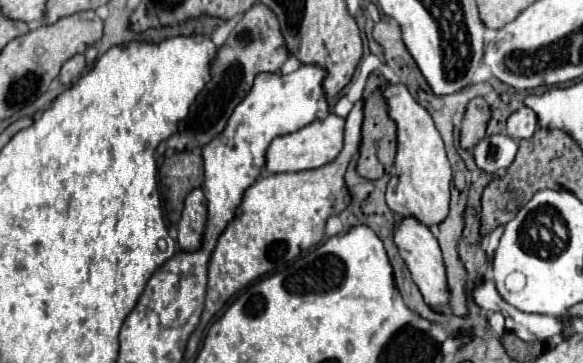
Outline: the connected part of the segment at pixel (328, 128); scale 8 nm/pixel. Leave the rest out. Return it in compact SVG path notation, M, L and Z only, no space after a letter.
M334 113L326 115L324 119L316 119L310 125L276 137L268 151L266 151L266 165L264 171L268 173L288 173L288 171L306 171L316 169L330 163L342 149L342 133L344 133L344 119L336 117Z

